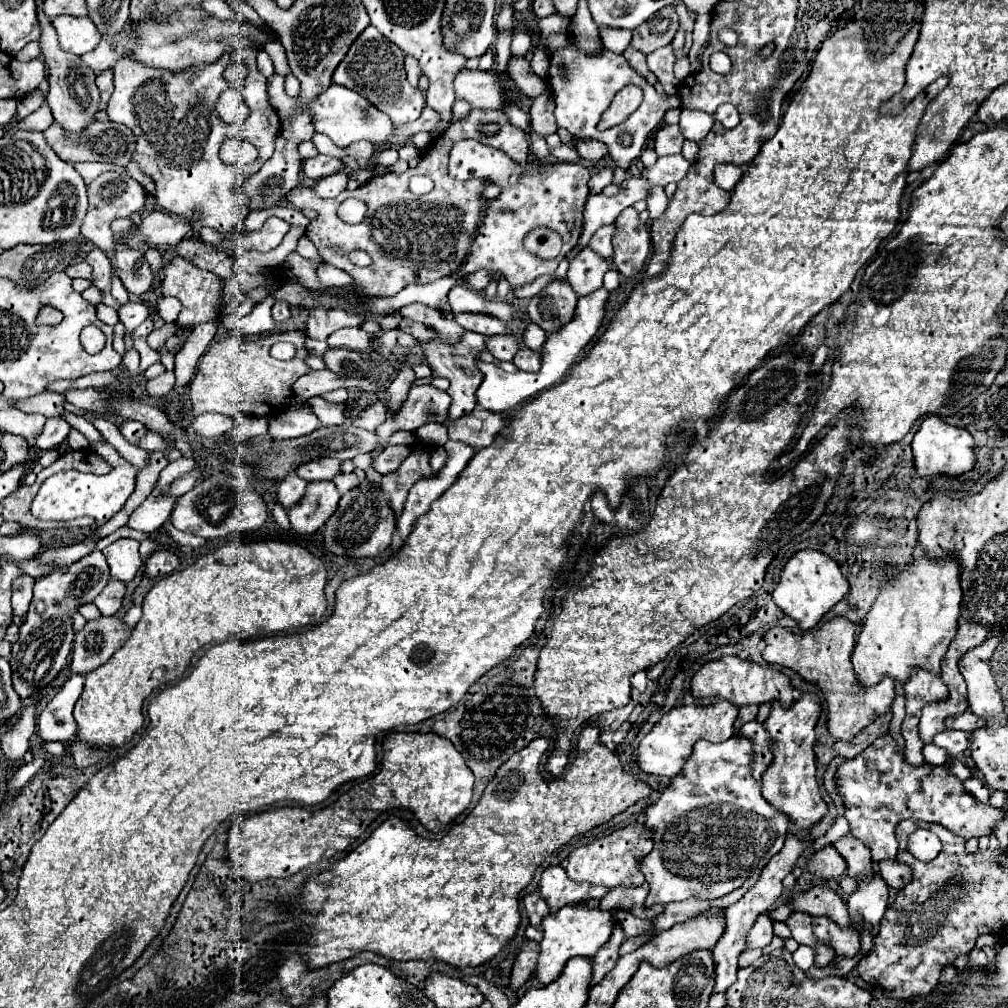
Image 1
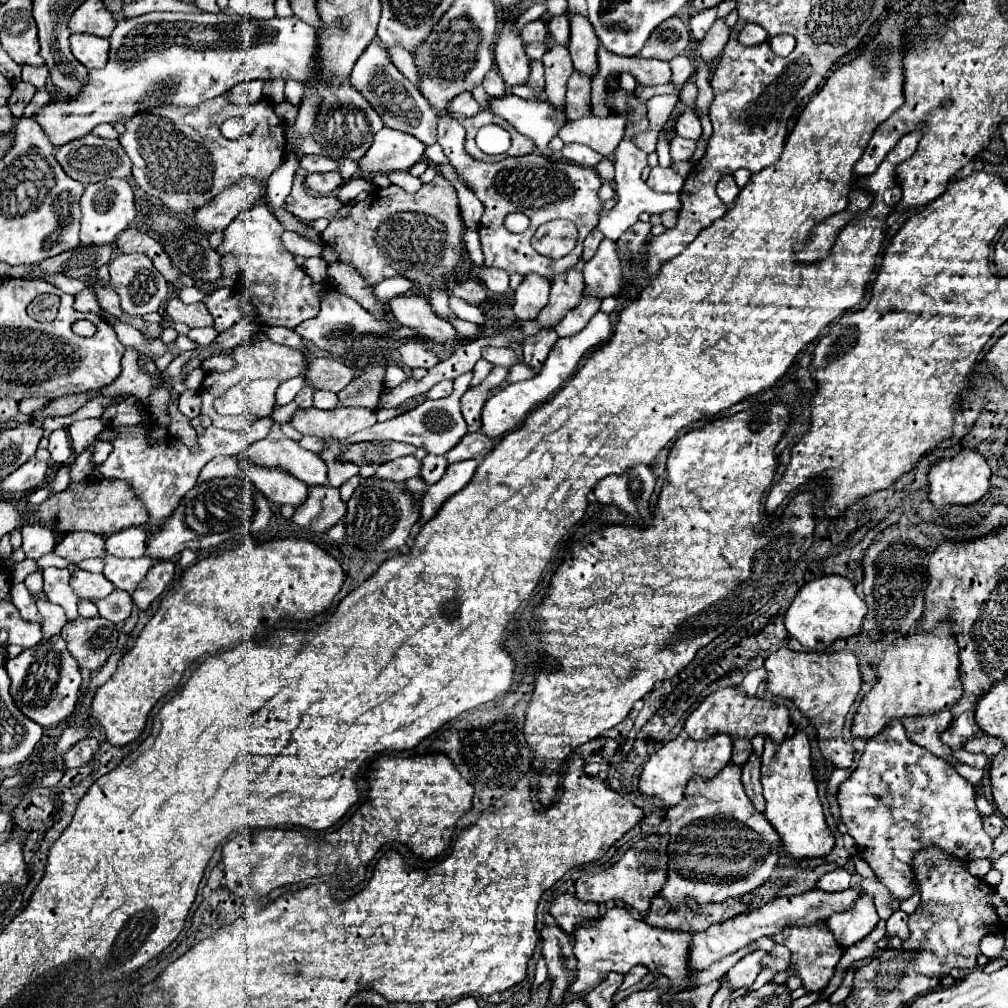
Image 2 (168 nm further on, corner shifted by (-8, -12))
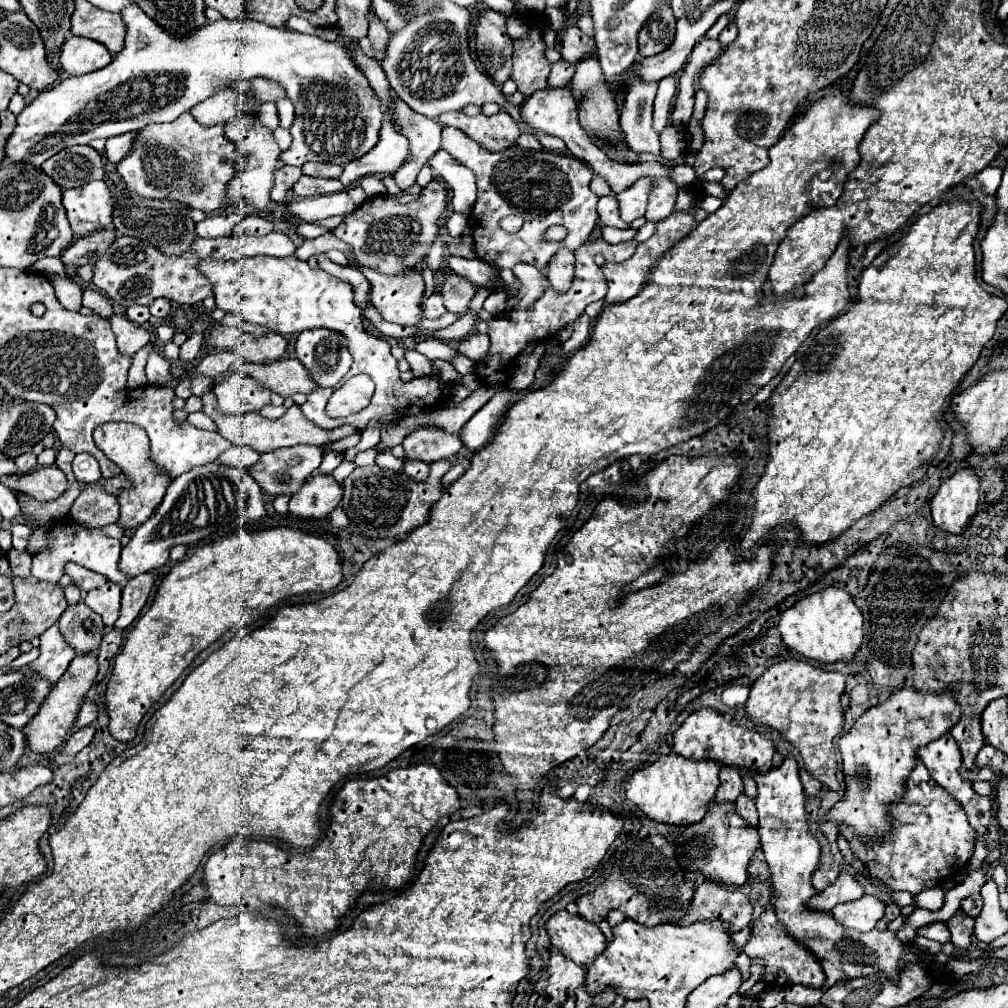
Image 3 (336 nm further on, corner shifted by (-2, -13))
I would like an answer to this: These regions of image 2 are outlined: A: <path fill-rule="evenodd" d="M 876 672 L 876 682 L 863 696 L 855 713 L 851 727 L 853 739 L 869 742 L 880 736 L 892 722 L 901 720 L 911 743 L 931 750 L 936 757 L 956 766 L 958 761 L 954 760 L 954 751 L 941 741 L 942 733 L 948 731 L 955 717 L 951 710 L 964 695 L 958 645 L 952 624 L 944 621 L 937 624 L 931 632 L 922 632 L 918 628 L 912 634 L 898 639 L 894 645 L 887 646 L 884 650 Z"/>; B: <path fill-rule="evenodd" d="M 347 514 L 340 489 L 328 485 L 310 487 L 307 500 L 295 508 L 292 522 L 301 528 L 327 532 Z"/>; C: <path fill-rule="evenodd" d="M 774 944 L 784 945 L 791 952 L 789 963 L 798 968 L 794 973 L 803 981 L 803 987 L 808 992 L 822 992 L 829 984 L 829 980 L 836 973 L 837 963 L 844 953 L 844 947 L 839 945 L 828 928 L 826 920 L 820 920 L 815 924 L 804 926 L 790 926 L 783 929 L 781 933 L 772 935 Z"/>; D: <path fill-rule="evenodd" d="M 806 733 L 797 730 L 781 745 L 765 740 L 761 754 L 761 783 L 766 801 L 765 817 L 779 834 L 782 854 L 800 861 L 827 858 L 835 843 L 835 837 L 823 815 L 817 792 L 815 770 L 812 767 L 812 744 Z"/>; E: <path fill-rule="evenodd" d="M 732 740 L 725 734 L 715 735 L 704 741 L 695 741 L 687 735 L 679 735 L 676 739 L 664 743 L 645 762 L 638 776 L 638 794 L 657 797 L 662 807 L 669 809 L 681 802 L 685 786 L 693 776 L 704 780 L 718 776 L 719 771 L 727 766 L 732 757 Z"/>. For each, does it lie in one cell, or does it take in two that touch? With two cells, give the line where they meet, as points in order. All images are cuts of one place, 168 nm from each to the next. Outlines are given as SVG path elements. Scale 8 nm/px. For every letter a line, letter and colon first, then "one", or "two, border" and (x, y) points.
A: two, border (950, 711), (941, 710), (933, 714), (908, 716), (901, 720)
B: one
C: one
D: one
E: one

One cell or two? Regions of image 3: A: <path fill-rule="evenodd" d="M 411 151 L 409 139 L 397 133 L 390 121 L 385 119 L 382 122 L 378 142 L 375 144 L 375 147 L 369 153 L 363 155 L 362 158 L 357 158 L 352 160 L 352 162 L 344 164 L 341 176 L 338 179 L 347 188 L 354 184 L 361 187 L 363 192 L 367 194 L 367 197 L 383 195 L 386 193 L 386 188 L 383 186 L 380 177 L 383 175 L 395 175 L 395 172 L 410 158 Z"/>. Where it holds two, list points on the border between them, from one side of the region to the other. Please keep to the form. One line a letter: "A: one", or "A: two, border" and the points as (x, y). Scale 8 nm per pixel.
A: two, border (380, 176), (378, 174), (363, 175), (354, 183)

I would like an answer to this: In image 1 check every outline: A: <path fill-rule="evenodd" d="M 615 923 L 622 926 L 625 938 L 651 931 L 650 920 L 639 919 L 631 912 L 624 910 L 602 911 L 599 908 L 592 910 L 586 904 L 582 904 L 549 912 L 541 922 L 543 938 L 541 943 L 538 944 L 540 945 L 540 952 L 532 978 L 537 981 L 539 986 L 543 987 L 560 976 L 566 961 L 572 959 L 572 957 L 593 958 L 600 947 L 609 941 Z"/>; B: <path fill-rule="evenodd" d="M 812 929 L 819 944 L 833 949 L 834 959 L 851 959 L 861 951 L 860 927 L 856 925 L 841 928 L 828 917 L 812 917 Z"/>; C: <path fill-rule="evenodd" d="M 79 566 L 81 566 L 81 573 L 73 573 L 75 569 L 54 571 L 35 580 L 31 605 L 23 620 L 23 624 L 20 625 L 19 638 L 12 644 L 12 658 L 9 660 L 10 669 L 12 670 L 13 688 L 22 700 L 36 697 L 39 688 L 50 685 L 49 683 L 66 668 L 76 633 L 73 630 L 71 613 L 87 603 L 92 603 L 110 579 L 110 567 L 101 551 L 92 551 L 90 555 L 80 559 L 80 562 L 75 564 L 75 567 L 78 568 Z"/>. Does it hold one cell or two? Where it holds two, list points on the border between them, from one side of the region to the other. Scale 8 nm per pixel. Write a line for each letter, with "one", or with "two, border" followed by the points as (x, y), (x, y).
A: one
B: one
C: one

